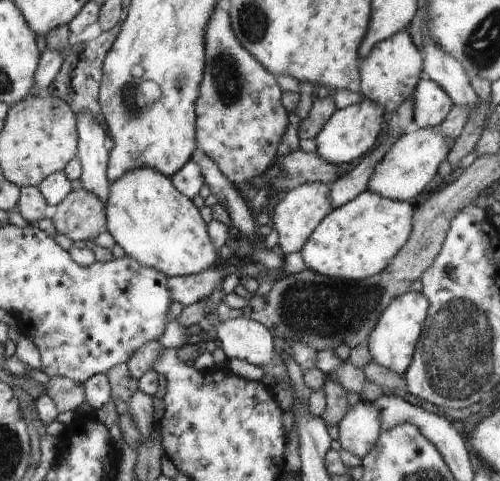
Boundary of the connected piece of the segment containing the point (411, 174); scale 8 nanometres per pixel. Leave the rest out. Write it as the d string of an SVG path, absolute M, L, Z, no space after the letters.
M412 128L402 134L383 155L370 176L367 189L382 197L398 201L418 201L429 181L438 175L442 169L442 161L450 157L453 147L443 139L443 135L436 128Z

